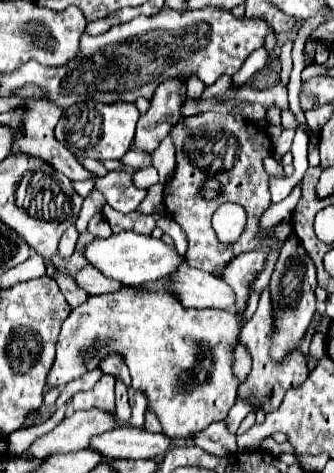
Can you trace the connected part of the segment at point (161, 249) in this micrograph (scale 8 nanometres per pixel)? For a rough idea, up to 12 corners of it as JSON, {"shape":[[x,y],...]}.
{"shape":[[122,231],[84,255],[122,285],[166,277],[186,261],[174,245]]}

